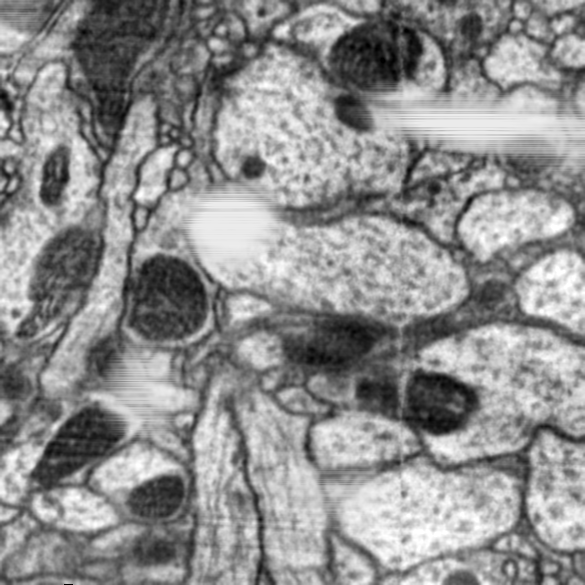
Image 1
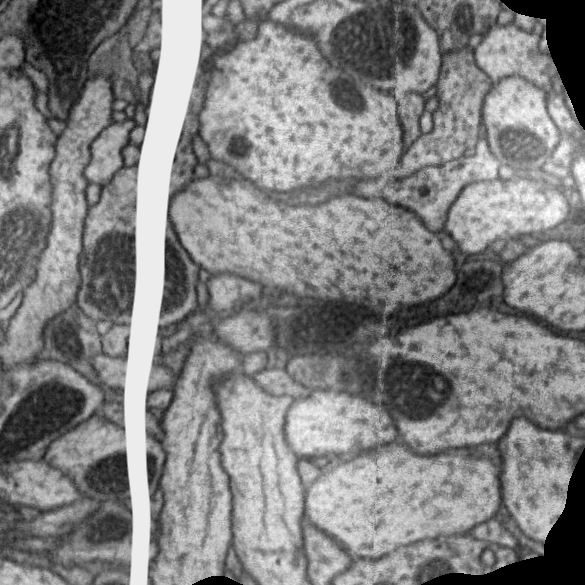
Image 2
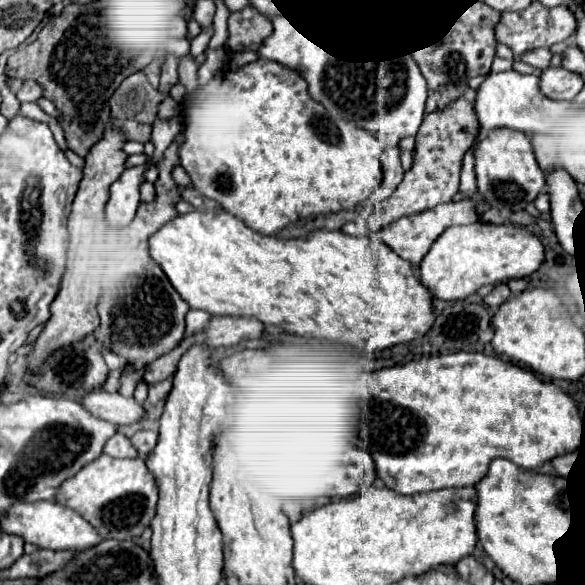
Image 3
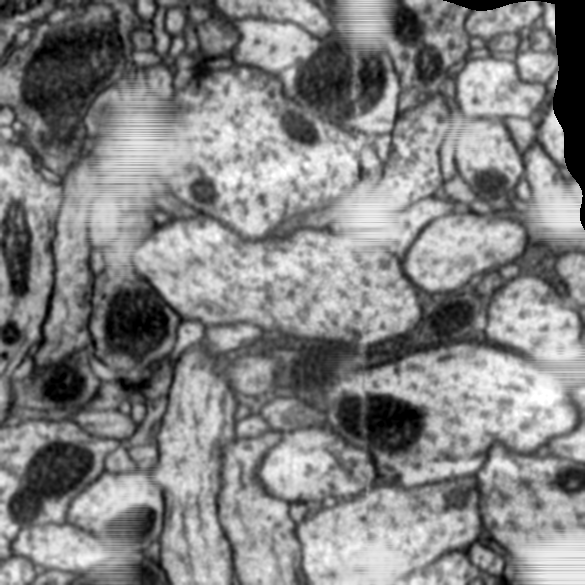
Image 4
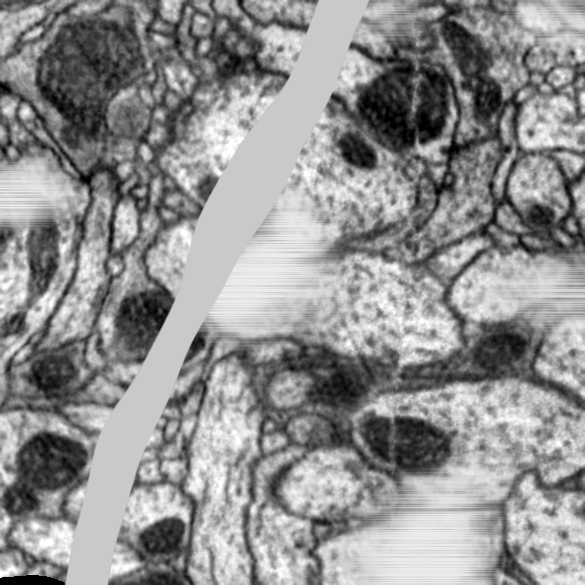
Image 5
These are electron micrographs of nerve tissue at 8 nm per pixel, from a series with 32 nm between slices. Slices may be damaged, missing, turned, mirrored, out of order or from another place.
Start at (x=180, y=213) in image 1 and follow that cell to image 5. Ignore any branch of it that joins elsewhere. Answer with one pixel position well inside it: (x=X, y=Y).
(x=138, y=321)

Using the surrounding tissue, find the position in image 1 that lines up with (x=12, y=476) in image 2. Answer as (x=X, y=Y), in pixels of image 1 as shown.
(x=57, y=502)

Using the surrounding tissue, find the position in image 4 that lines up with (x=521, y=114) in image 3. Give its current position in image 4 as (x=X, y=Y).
(x=496, y=101)

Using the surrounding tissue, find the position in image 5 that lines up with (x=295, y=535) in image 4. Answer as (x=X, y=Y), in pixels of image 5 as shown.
(x=317, y=553)

